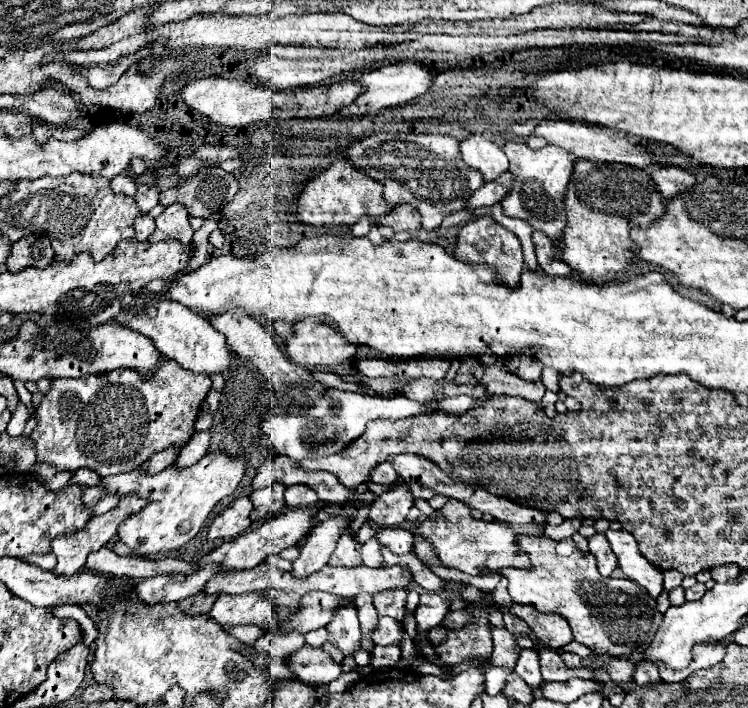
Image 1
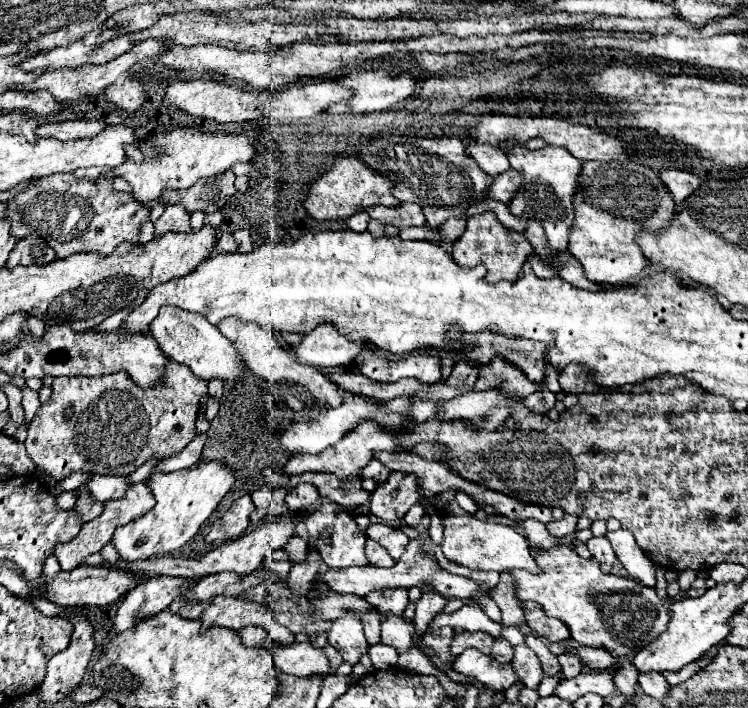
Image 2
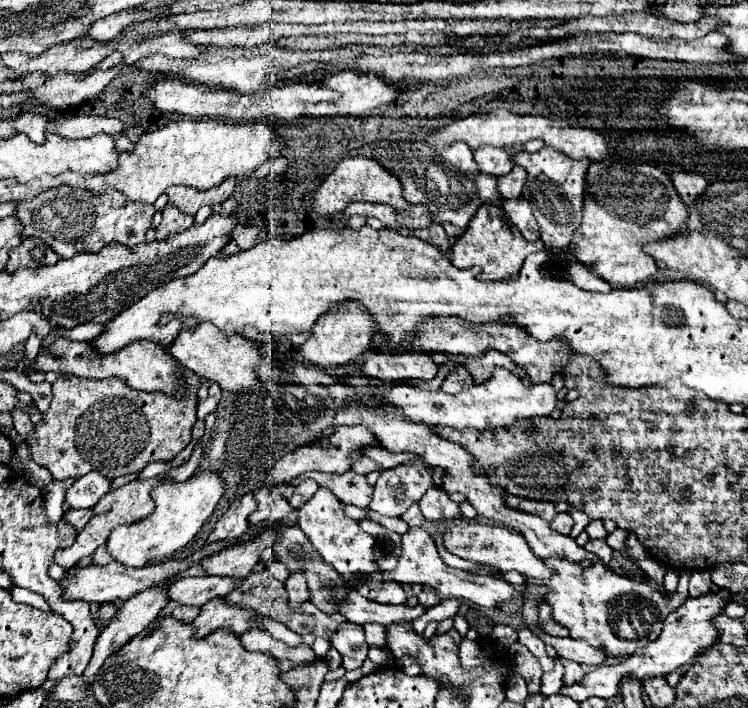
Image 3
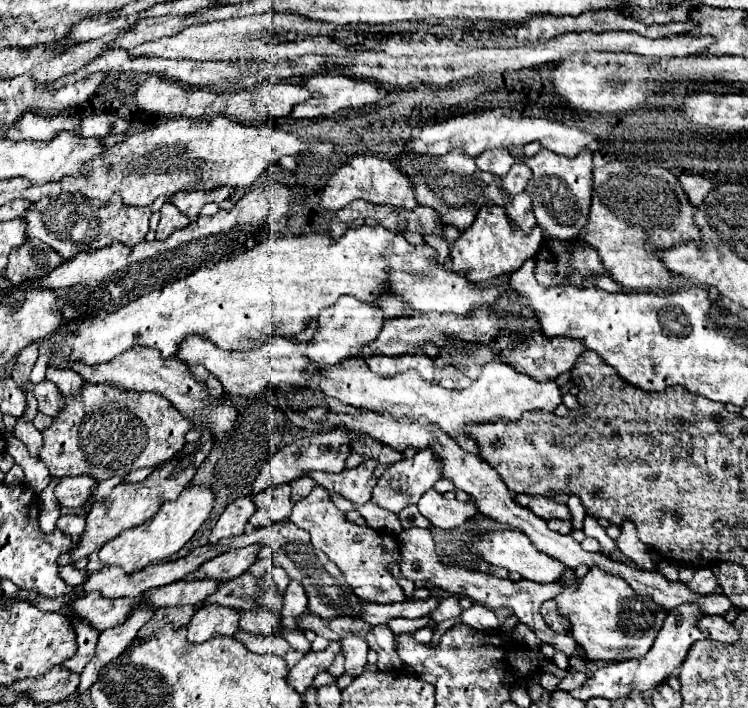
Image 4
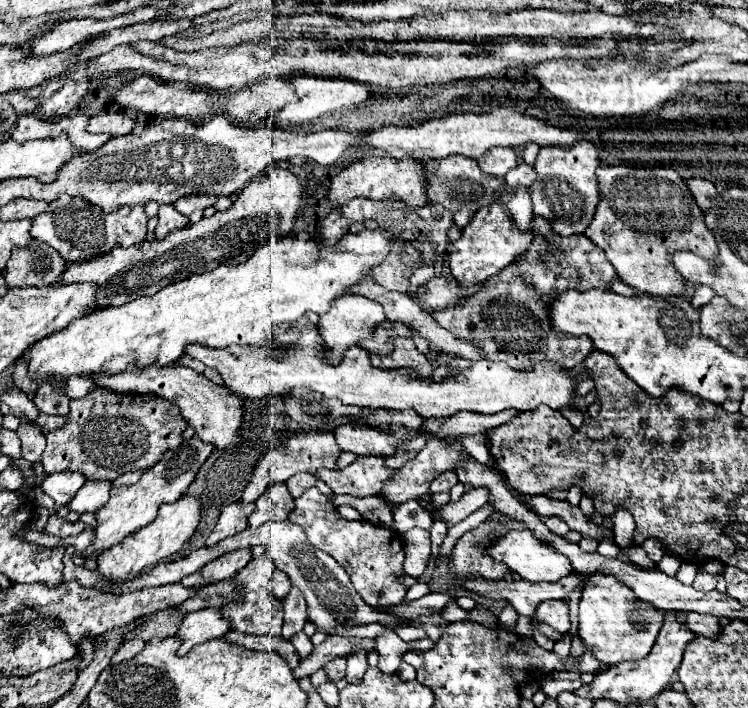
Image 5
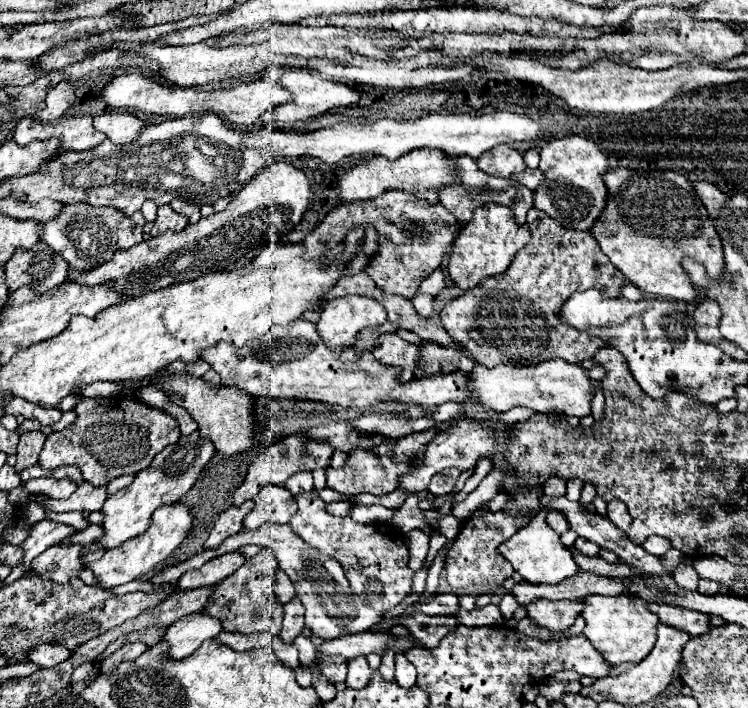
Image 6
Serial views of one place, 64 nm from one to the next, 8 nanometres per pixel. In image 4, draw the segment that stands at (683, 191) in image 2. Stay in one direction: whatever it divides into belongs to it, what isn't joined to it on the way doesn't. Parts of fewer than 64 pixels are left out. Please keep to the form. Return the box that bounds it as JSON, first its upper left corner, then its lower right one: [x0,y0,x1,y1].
[678,174,714,206]

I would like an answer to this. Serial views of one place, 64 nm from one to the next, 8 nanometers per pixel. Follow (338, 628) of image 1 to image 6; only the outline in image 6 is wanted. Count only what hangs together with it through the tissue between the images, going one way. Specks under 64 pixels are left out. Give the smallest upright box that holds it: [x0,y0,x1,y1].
[346,656,372,690]

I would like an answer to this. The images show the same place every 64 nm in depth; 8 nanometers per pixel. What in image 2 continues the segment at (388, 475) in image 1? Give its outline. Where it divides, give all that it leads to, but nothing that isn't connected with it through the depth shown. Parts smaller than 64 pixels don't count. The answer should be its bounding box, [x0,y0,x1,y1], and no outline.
[362,460,390,484]

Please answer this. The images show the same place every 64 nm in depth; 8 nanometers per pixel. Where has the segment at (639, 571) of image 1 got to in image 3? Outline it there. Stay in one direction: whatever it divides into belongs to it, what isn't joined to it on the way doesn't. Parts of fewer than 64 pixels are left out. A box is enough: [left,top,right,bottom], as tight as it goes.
[606,528,636,564]

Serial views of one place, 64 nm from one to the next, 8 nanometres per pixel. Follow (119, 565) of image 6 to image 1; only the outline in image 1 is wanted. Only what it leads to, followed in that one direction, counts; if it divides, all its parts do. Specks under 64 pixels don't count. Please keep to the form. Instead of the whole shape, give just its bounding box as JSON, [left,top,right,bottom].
[118,454,246,556]

